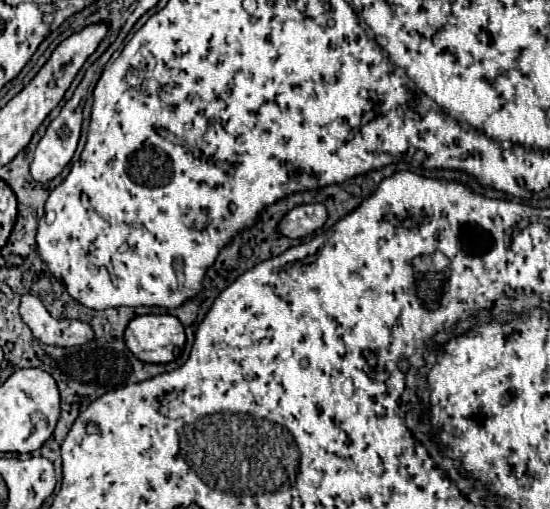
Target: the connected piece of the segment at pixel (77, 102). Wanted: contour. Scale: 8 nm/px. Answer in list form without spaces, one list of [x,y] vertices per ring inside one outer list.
[[[80,84],[74,92],[74,96],[64,104],[64,108],[60,110],[58,118],[54,118],[46,130],[46,134],[42,136],[42,140],[38,142],[36,150],[34,150],[34,160],[30,164],[30,172],[34,176],[36,182],[50,182],[52,178],[56,178],[64,166],[72,160],[74,152],[76,152],[76,144],[80,138],[80,126],[82,126],[82,108],[84,108],[84,96],[86,96],[88,86]]]

